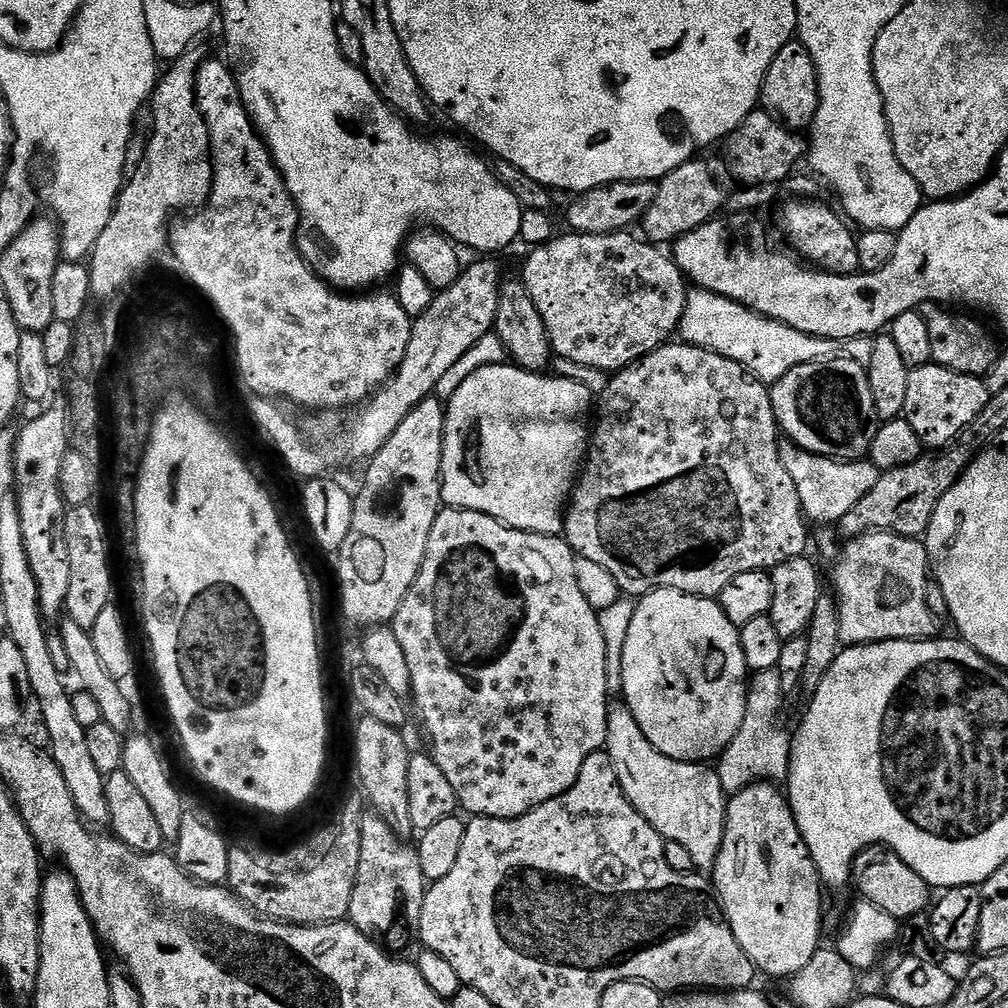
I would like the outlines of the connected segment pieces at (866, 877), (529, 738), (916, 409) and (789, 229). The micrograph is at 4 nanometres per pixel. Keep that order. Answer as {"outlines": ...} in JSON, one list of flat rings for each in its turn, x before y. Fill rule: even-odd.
{"outlines":[[[887,846,863,848,857,854,852,864,851,883,856,884,863,899,892,915,899,922,907,922,912,916,927,913,934,896,930,885,897,852]],[[445,507,430,530,430,542,426,542,422,570,418,570,414,586,410,586,396,619,390,625,398,634,398,642,406,653,406,663,410,665,410,700,415,715,416,712,420,715,420,724,428,735,428,744,432,747,431,758,438,762,438,770,446,774,450,786,454,786,460,808,468,811,469,817,489,816,495,820,513,820,558,798,570,790,574,782,578,782,578,774,582,774,582,762,606,745,606,718,610,703,606,682,606,641,602,639,598,613,590,606,590,602,586,602,578,586,578,577,574,574,576,558,568,541,560,536,514,530,481,512]],[[934,363,924,364,922,367,910,371,910,386,906,390,906,406,902,419,910,422,910,426,914,426,914,434,918,434,918,438,925,446,939,450,951,444,959,433,971,428,974,418,978,418,978,414,982,414,989,395,988,389,982,386,977,377,958,374,949,368,939,368]],[[792,198,788,200,789,204,781,206,780,228,784,231,783,239,790,245,791,251,821,272,830,272,834,276,857,275,860,272,857,233,835,207,827,208,817,200,816,198]]]}

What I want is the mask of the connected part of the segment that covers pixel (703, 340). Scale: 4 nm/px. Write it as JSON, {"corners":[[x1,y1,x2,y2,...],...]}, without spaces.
{"corners":[[693,287,688,293,678,336,683,343,722,354,722,358,730,358,730,362,738,362,751,376,764,381,769,386,777,384,787,372,806,362,826,360,839,353,841,357,856,360,867,366,872,353,871,339,807,340,802,330,794,330,789,324,783,324,781,320,771,320,762,314,750,311,745,304,739,304,730,298,697,287]]}

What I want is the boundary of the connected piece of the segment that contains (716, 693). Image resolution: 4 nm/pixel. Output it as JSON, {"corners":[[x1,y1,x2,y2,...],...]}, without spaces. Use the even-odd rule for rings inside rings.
{"corners":[[659,588,639,597,634,622,630,622,630,634,626,634,626,650,622,650,622,700,654,750,678,762,715,761,728,749,742,726,749,679,740,630,726,618,715,599,688,596,673,588]]}

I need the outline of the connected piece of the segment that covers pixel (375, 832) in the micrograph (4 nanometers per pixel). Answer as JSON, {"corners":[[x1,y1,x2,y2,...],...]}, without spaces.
{"corners":[[377,814,365,815,360,821,360,845,362,854,358,858,358,878,354,882,354,898,350,898,350,910,347,919,359,932,375,933,375,928,384,935,382,944,389,953,404,954,418,936,414,931,419,929,422,902,426,891,426,881,422,874,422,866,418,862,418,854,411,843,405,842,401,836]]}

